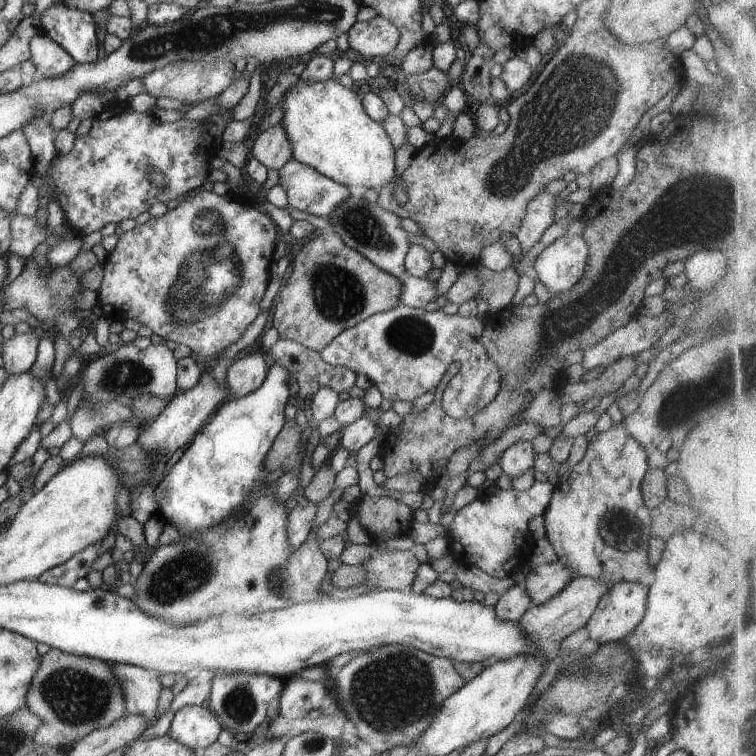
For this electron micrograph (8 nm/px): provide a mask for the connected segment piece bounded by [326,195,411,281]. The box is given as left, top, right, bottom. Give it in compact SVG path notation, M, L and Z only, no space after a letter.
M350 195L327 218L330 220L329 224L332 224L330 230L338 234L350 248L370 259L379 269L389 272L401 281L408 276L405 269L405 256L411 244L408 233L402 227L401 216L382 208L378 200L373 203L364 197Z

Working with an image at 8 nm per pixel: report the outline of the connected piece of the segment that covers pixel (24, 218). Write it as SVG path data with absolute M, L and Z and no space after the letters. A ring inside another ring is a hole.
M14 215L11 218L10 254L25 259L32 256L36 246L46 240L46 229L38 224L34 215Z

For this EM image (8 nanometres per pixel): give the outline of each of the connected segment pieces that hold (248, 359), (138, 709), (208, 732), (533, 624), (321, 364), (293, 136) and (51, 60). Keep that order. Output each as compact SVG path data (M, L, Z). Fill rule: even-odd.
M258 352L236 359L226 372L225 386L240 398L254 392L267 377L266 358Z
M113 663L113 675L121 684L128 714L144 715L150 724L155 724L158 701L163 687L158 674L153 669L145 669L134 665Z
M186 705L175 711L168 735L193 751L201 752L218 740L222 729L212 711L202 705Z
M576 577L550 600L541 605L530 603L530 608L522 615L519 621L523 632L530 641L537 641L545 651L548 659L555 657L561 647L561 642L573 632L585 626L596 610L598 601L610 588L602 582L590 577Z
M279 338L269 350L269 354L272 354L271 357L276 363L283 364L290 371L291 376L296 377L302 400L310 400L313 394L322 387L332 388L337 393L349 391L356 384L356 378L358 378L358 375L352 369L328 364L319 352L306 348L290 339Z
M300 76L297 84L282 98L283 116L280 123L290 141L294 159L347 187L354 184L379 191L386 183L394 182L394 145L382 125L366 114L363 100L352 87L344 86L335 78L309 81Z
M40 31L30 36L31 58L33 66L43 78L57 77L71 71L77 62L63 46Z

